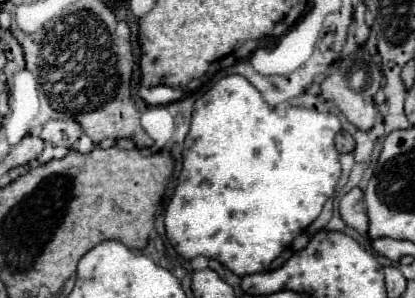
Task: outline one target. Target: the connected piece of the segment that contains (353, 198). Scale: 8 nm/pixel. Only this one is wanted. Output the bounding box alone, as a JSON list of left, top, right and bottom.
[339,188,369,240]

